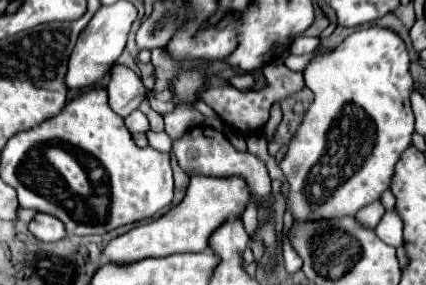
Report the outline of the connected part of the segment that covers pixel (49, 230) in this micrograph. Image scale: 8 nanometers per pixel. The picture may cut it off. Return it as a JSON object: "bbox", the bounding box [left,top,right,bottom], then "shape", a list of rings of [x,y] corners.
{"bbox":[28,213,66,243],"shape":[[[36,213],[36,217],[30,221],[28,229],[36,239],[48,241],[48,243],[58,241],[60,237],[66,235],[62,221],[52,217],[52,215],[46,215],[46,213]]]}

